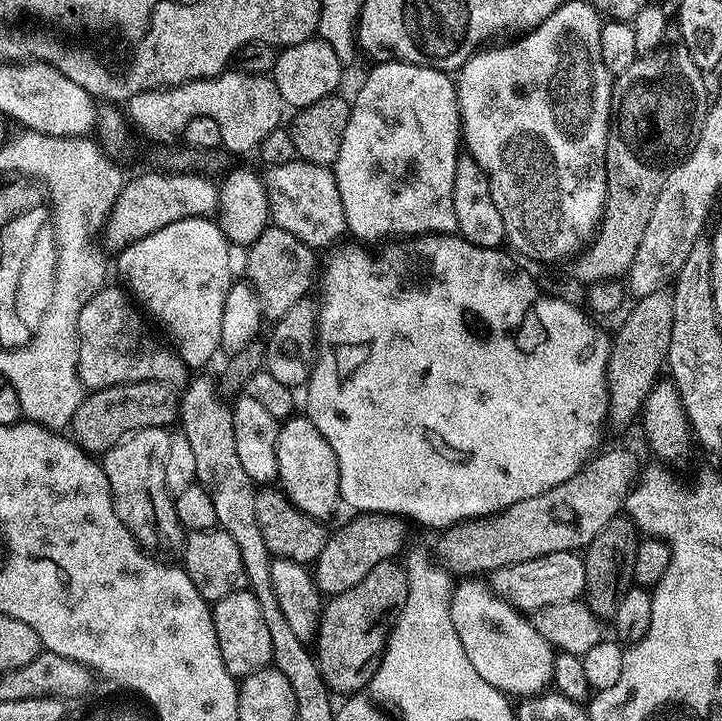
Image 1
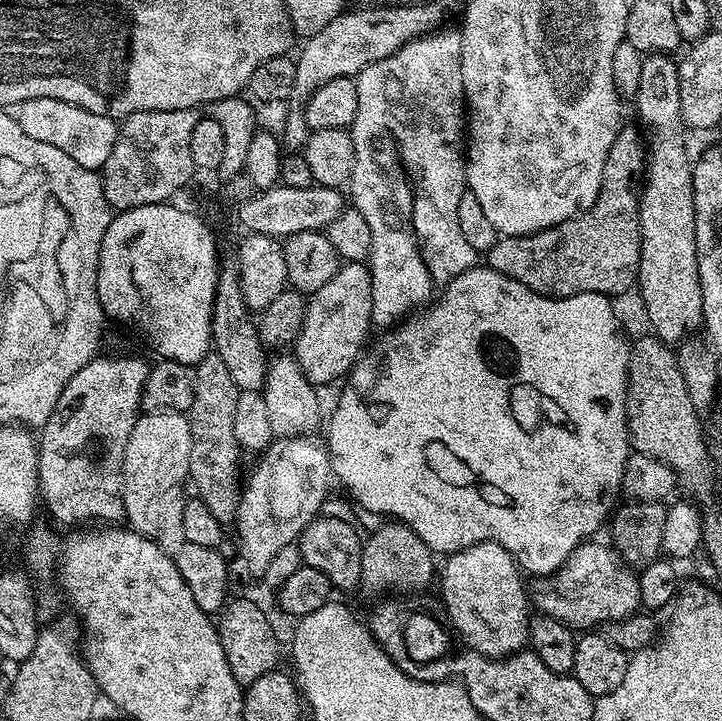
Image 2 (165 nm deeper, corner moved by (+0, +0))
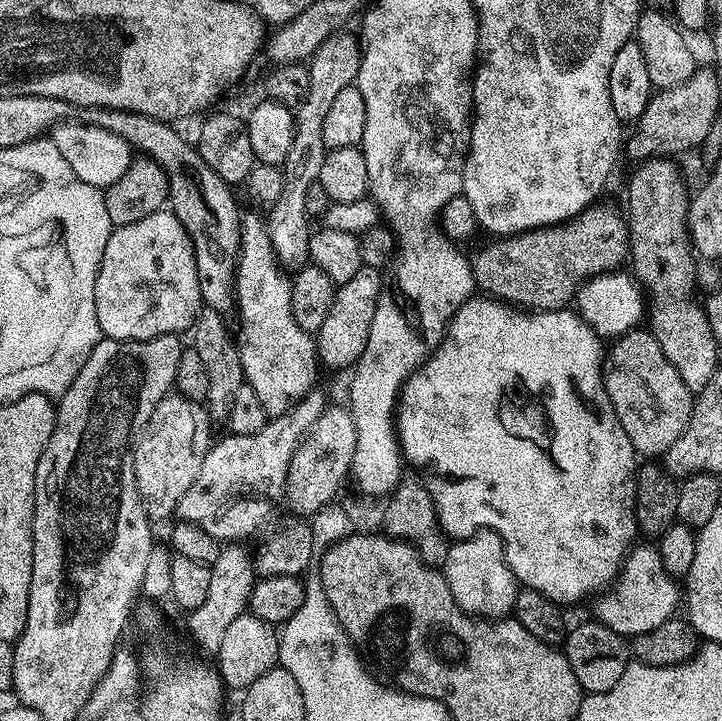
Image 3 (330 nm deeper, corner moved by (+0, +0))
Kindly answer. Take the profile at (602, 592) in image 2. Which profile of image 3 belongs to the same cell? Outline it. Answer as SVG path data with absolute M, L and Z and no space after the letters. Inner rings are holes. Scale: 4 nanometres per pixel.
M633 547L620 570L618 583L603 597L605 600L600 604L599 623L625 638L635 638L662 626L662 622L677 615L676 607L679 604L681 607L682 588L676 584L679 584L677 577L666 570L655 547Z

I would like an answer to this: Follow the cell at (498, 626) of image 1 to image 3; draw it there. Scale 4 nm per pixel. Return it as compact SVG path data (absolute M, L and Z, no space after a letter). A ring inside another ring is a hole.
M482 528L473 531L471 536L449 543L442 571L450 586L450 594L454 594L454 602L458 602L462 611L477 618L504 618L511 613L518 581L508 568L504 543L497 532Z

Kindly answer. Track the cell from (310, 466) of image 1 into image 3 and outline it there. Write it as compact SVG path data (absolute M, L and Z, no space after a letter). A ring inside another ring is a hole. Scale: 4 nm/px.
M245 211L240 226L240 255L236 261L234 304L240 307L238 343L244 379L254 386L254 394L273 417L290 410L297 400L313 391L318 369L313 333L302 330L292 313L292 281L282 269L272 249L268 225Z

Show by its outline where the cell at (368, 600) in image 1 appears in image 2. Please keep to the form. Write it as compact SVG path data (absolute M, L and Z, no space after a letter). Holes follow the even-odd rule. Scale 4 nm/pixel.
M384 522L384 525L373 534L372 537L365 539L360 545L360 582L359 587L365 588L368 592L384 592L380 594L416 594L428 583L433 583L434 568L432 572L432 559L434 553L431 548L418 538L418 534L403 522Z

